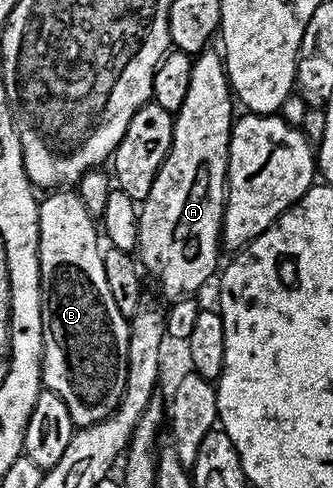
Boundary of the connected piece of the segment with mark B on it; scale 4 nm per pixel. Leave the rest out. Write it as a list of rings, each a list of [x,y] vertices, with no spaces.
[[[54,189],[50,195],[38,204],[38,272],[40,273],[40,285],[42,286],[42,386],[45,390],[56,393],[64,405],[68,405],[68,413],[72,417],[75,428],[87,427],[93,423],[99,423],[110,418],[110,414],[118,408],[122,402],[124,385],[128,377],[128,337],[130,325],[125,317],[116,309],[116,301],[112,301],[112,292],[108,290],[108,277],[104,277],[103,248],[98,248],[100,243],[100,231],[96,226],[95,216],[84,209],[84,201],[74,189]]]

